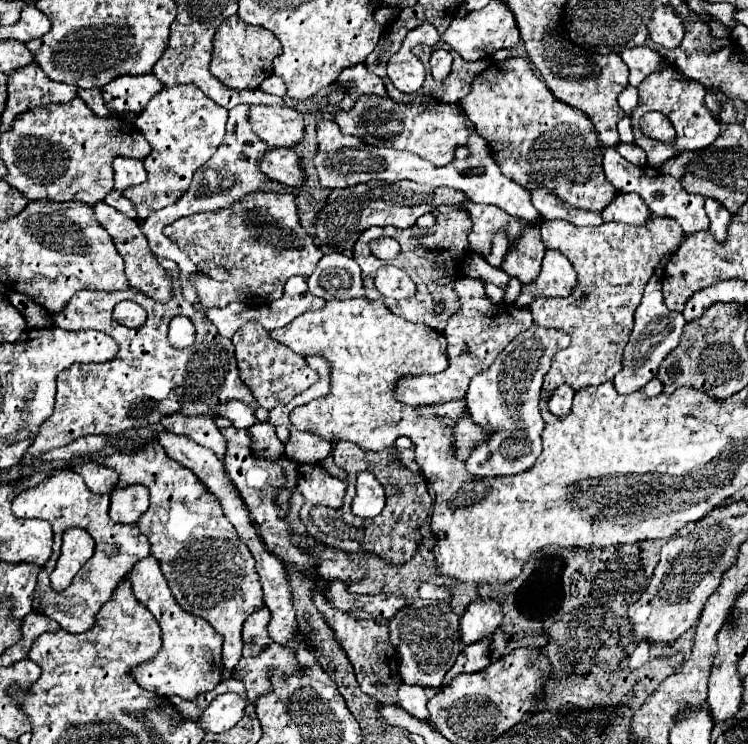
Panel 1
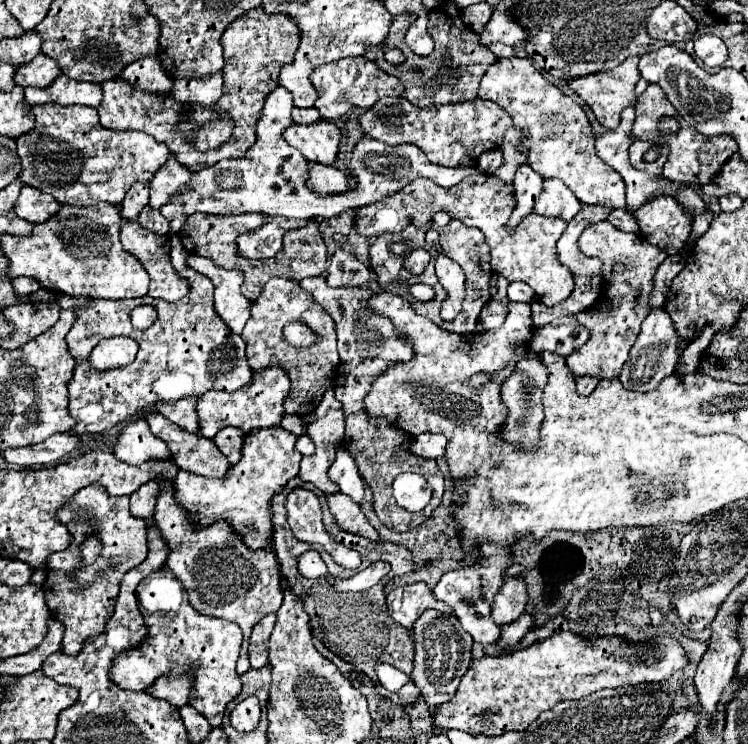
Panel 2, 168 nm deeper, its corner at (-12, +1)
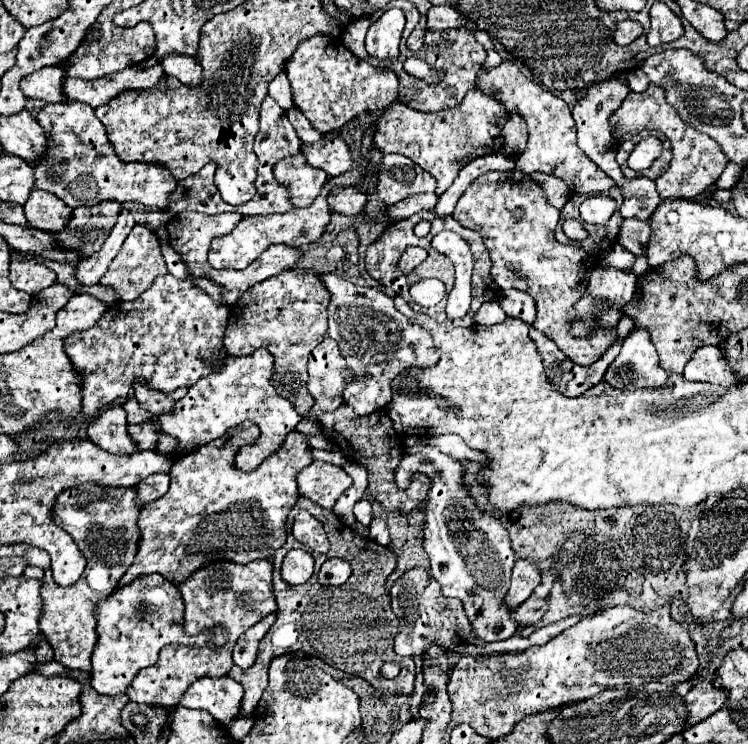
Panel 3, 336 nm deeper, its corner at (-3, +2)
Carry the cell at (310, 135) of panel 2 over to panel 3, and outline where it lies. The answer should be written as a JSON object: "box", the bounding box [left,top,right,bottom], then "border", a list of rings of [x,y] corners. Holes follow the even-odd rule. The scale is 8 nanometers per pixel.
{"box":[303,138,353,176],"border":[[[321,138],[315,144],[303,146],[303,154],[307,156],[309,164],[325,170],[329,176],[339,176],[353,166],[351,152],[349,152],[343,138],[337,138],[337,140],[335,138],[333,140]]]}

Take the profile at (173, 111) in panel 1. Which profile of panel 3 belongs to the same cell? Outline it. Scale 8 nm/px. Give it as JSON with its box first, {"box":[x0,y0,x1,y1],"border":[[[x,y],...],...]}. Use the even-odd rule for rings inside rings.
{"box":[159,56,201,86],"border":[[[165,56],[163,60],[159,60],[159,64],[163,66],[165,74],[179,78],[181,82],[189,84],[189,86],[199,86],[201,84],[201,66],[191,58],[191,56]]]}

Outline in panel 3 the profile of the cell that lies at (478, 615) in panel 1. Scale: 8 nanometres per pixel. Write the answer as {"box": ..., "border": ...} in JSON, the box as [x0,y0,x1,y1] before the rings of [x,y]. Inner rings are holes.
{"box":[505,558,541,608],"border":[[[527,558],[517,560],[511,576],[511,588],[505,596],[505,604],[509,608],[517,608],[531,596],[531,592],[539,584],[541,584],[541,572],[535,568],[535,564]]]}

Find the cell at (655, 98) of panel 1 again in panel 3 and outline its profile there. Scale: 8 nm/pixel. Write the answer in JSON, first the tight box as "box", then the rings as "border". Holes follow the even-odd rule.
{"box":[609,84,729,200],"border":[[[649,84],[649,88],[641,94],[629,92],[629,96],[623,100],[623,104],[613,112],[609,124],[611,124],[613,140],[617,144],[637,136],[643,130],[659,130],[671,140],[671,148],[673,148],[671,166],[667,168],[665,174],[661,174],[661,178],[655,180],[657,192],[663,200],[693,200],[693,198],[701,196],[703,192],[707,192],[707,188],[711,188],[717,182],[717,178],[721,176],[721,172],[725,170],[725,166],[729,162],[727,156],[723,154],[721,146],[713,138],[697,132],[693,126],[689,126],[687,122],[681,120],[681,116],[675,112],[675,108],[671,108],[667,104],[663,88],[659,88],[657,84]]]}

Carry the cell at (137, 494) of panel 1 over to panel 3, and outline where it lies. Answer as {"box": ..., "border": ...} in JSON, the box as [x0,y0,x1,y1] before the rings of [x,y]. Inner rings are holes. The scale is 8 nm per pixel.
{"box":[137,474,169,504],"border":[[[153,474],[137,484],[137,502],[147,504],[161,498],[169,488],[169,474]]]}

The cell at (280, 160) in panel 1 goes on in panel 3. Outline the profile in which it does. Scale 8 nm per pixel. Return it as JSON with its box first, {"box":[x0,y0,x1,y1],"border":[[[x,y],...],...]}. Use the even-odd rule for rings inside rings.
{"box":[329,188,367,216],"border":[[[337,188],[329,194],[329,204],[335,212],[345,214],[345,216],[365,216],[365,206],[367,206],[367,196],[359,192],[357,188]]]}

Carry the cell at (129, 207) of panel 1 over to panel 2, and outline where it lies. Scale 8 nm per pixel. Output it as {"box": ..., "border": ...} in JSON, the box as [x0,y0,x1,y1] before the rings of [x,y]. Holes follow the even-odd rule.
{"box":[138,205,168,235],"border":[[[146,205],[142,211],[140,211],[140,217],[138,217],[138,223],[148,229],[148,231],[154,231],[154,233],[160,233],[160,235],[168,235],[168,221],[158,213],[154,211],[150,205]]]}

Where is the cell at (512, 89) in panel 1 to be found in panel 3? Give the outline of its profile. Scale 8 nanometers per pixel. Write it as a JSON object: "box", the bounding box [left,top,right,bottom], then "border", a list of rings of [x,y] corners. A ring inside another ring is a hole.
{"box":[477,62,615,194],"border":[[[503,62],[497,68],[481,70],[477,78],[477,88],[489,94],[491,98],[503,102],[509,112],[519,112],[527,122],[529,142],[525,152],[519,156],[515,168],[523,170],[525,174],[553,174],[561,178],[571,192],[577,194],[601,194],[615,186],[615,182],[579,150],[575,140],[575,120],[567,102],[563,102],[549,90],[541,90],[541,86],[531,82],[521,70],[517,70],[513,62]]]}

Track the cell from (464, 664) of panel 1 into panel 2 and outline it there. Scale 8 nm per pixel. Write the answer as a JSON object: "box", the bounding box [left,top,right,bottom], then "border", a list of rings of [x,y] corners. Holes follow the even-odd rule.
{"box":[496,613,532,653],"border":[[[528,613],[520,615],[516,621],[508,623],[502,627],[502,635],[500,635],[500,641],[496,641],[496,647],[500,653],[506,653],[510,651],[532,627],[532,617]]]}

